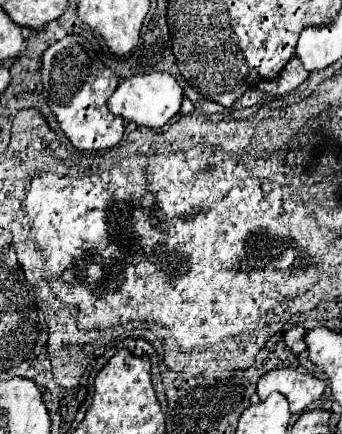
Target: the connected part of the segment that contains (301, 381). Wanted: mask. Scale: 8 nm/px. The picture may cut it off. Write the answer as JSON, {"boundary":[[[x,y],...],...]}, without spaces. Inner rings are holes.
{"boundary":[[[276,369],[262,375],[257,382],[257,394],[264,401],[271,392],[282,393],[290,403],[290,413],[302,413],[312,401],[320,399],[326,383],[310,375],[300,375],[292,369]]]}

